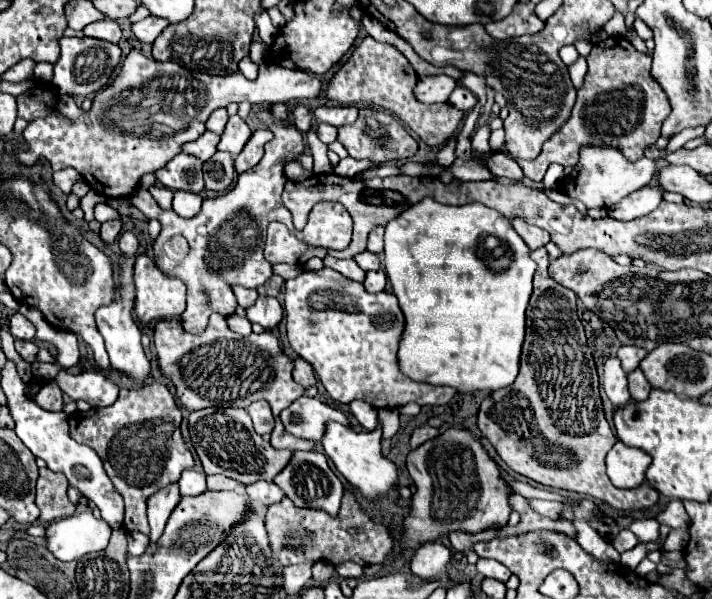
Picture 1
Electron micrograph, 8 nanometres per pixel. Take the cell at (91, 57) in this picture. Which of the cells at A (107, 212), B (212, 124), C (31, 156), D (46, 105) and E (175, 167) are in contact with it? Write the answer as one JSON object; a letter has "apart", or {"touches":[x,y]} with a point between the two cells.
{"A":"apart","B":"apart","C":{"touches":[103,89]},"D":{"touches":[55,87]},"E":"apart"}

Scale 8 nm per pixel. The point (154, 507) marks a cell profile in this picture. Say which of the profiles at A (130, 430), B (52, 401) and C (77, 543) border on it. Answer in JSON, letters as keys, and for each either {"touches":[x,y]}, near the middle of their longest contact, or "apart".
{"A":{"touches":[150,498]},"B":"apart","C":"apart"}

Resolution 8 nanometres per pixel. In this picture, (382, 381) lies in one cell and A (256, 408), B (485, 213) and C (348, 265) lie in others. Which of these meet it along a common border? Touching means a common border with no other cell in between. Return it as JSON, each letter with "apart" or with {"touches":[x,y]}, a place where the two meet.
{"A":"apart","B":{"touches":[398,346]},"C":{"touches":[346,276]}}

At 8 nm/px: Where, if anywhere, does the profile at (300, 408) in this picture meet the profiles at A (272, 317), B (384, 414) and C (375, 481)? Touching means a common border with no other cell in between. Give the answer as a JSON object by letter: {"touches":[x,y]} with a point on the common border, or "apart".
{"A":"apart","B":"apart","C":{"touches":[330,423]}}

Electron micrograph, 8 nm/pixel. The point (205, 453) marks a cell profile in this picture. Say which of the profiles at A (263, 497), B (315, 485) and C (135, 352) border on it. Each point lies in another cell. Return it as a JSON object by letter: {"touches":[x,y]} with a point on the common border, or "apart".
{"A":{"touches":[257,481]},"B":{"touches":[283,467]},"C":"apart"}

